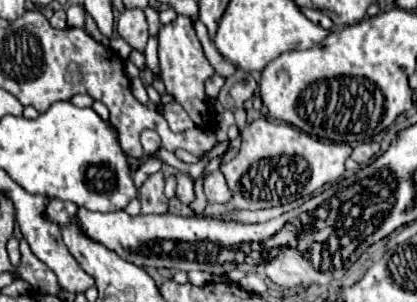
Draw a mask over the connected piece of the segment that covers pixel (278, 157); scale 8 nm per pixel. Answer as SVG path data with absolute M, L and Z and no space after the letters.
M266 118L254 120L242 130L242 146L238 156L220 166L234 194L232 202L214 204L212 208L206 208L206 212L228 214L228 210L236 208L258 210L306 198L326 184L334 184L344 174L344 162L350 152L352 148L344 142L318 140L285 122L268 122Z

